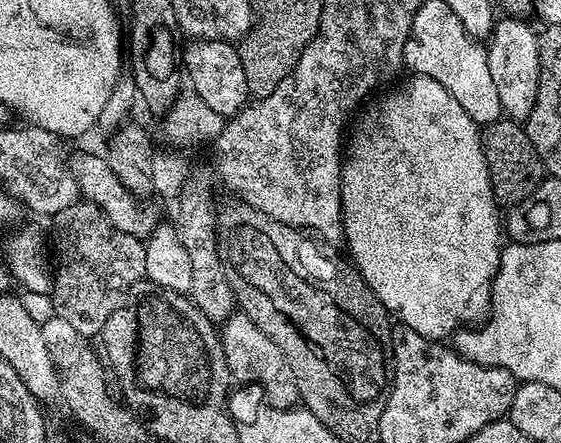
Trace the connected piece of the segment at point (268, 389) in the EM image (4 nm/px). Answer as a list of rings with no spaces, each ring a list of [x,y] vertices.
[[[234,312],[225,319],[220,327],[221,347],[227,360],[230,379],[237,384],[256,384],[265,389],[265,402],[268,405],[287,410],[296,407],[299,402],[297,386],[289,365],[279,352],[279,348],[245,314]]]

